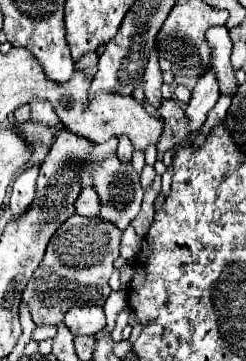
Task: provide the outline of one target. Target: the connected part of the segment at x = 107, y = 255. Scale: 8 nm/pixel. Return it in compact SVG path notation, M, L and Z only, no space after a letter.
M70 216L50 238L46 254L22 292L36 324L58 324L72 306L104 306L110 296L108 280L114 272L114 260L120 256L122 230L102 218Z

